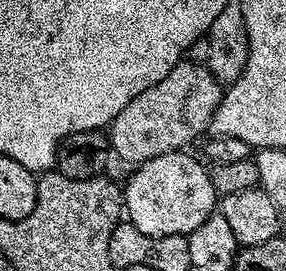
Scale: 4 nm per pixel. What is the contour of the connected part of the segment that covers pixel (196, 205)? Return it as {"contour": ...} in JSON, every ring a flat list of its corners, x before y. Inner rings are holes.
{"contour":[[179,151,176,153,164,153,156,155,141,162,138,169,130,178,124,181,124,213,128,218,129,224,134,225,144,235,153,237,163,237,164,235,189,235,208,219,211,213,215,212,216,206,220,201,220,194,215,191,214,184,210,178,209,168,201,160,197,161,194,157,189,157,189,152]]}

